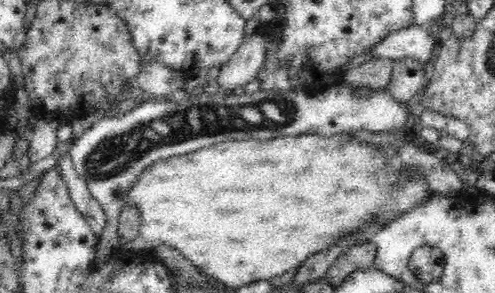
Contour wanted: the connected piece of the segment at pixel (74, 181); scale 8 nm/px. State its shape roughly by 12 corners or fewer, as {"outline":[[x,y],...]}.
{"outline":[[67,153],[56,167],[94,238],[106,227],[101,205]]}

